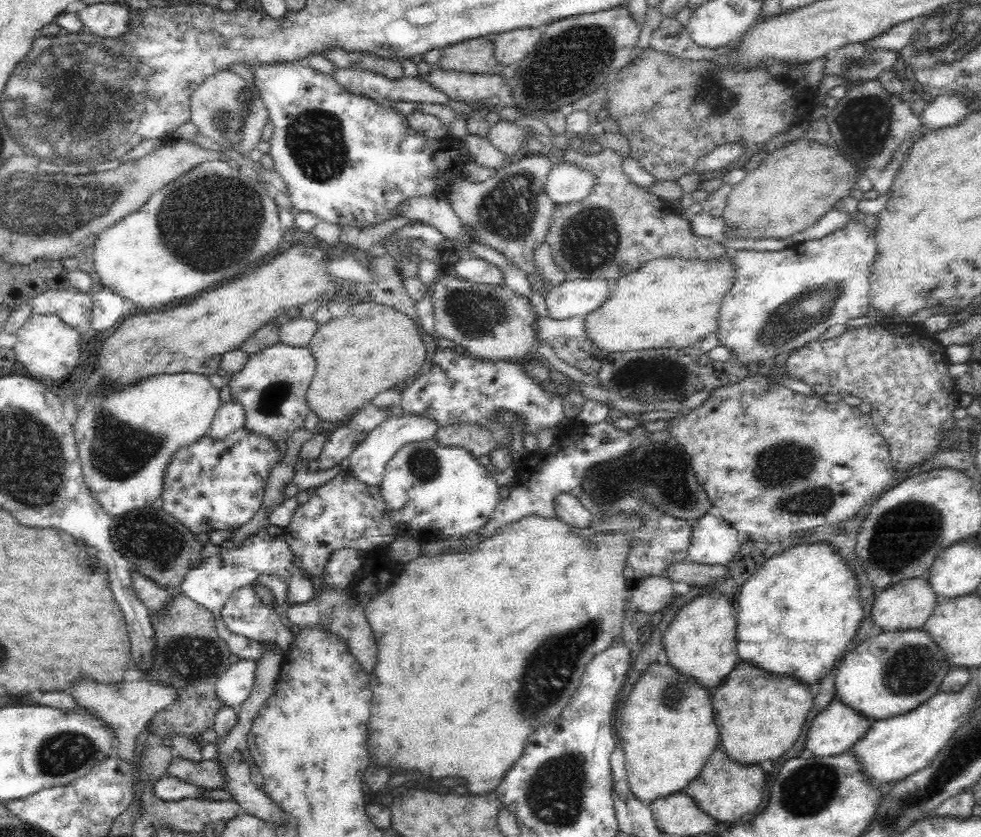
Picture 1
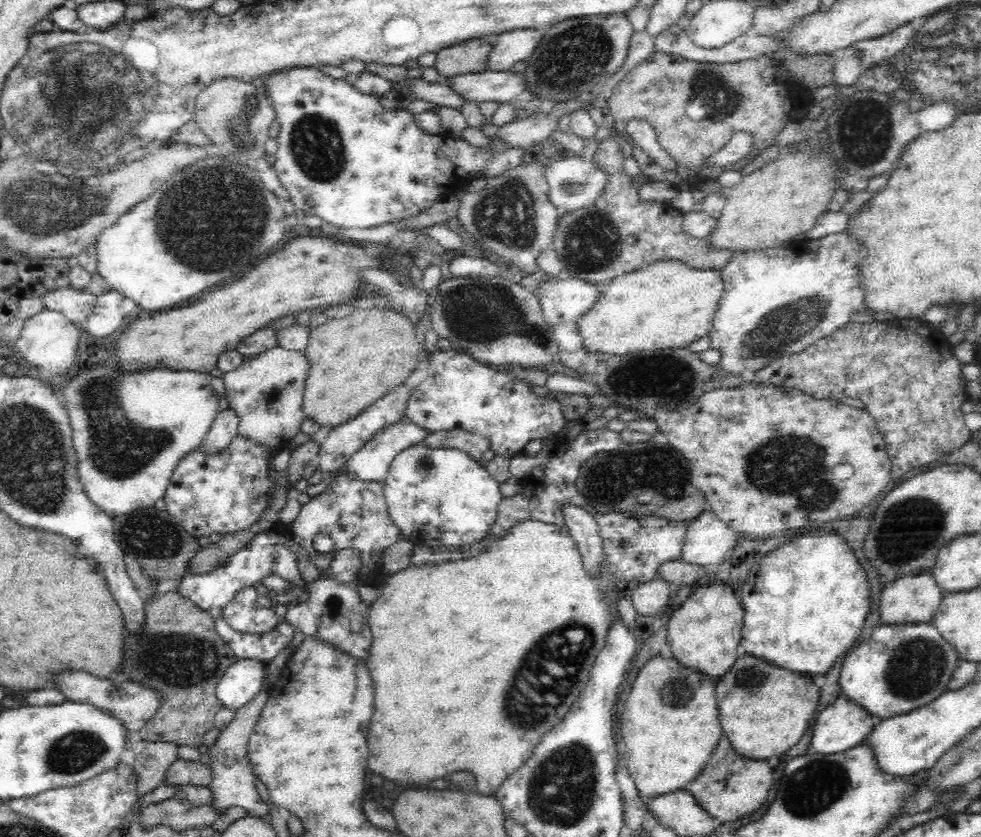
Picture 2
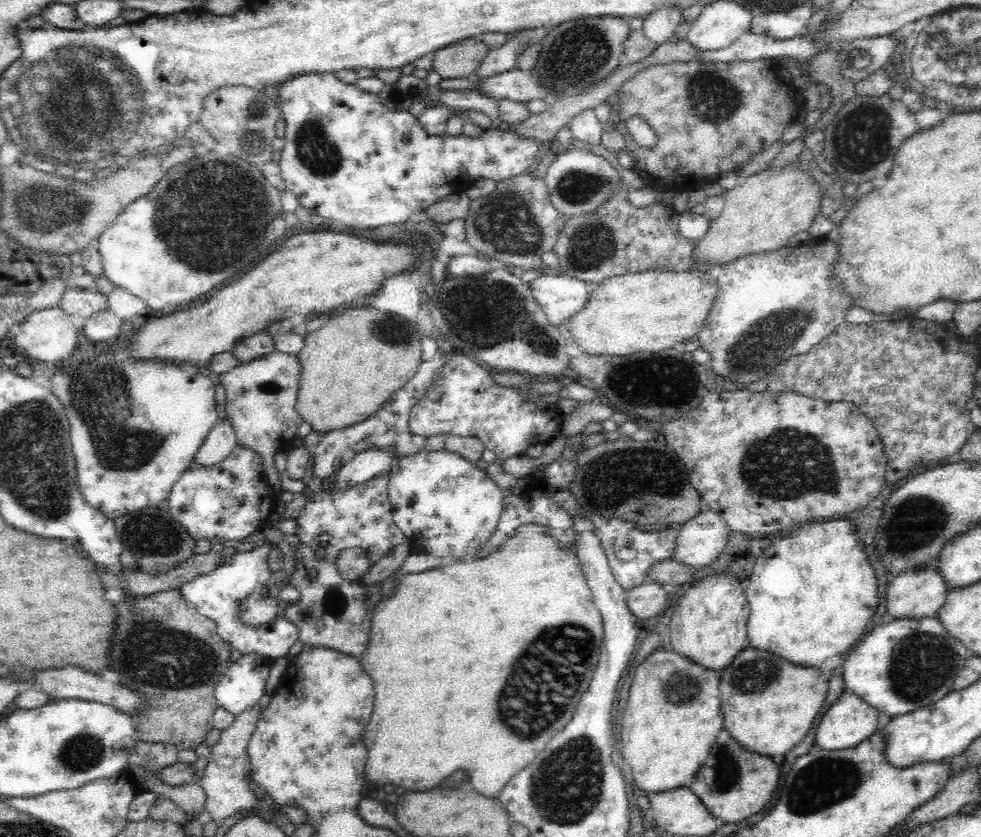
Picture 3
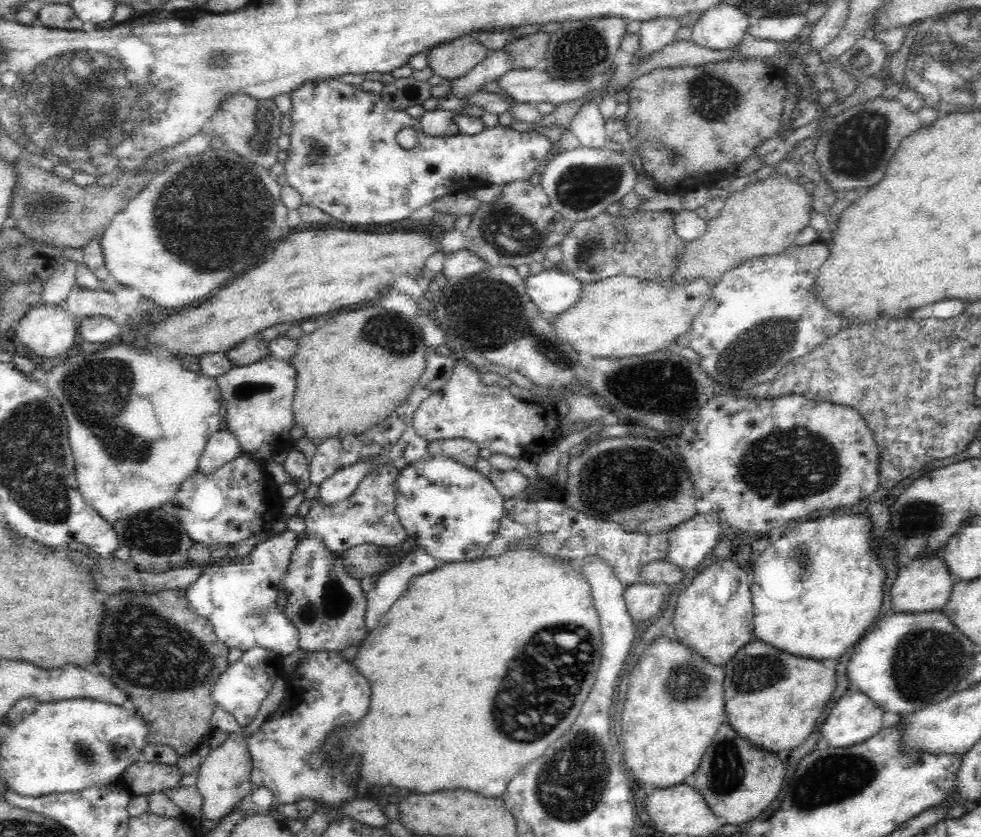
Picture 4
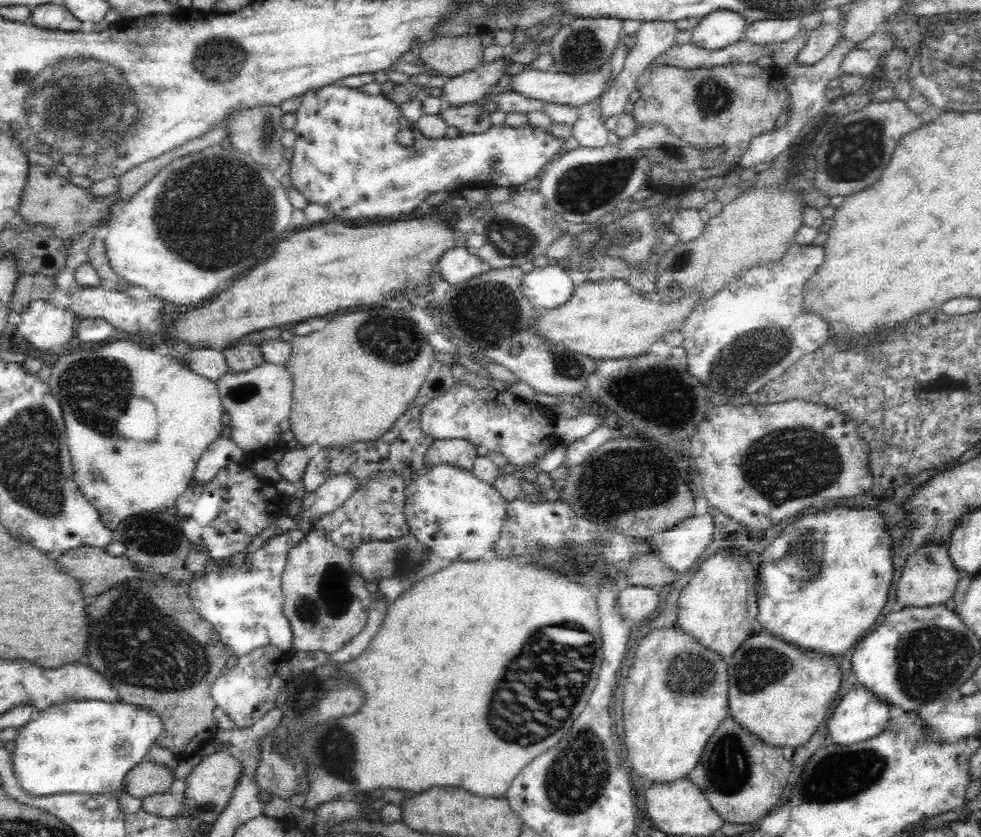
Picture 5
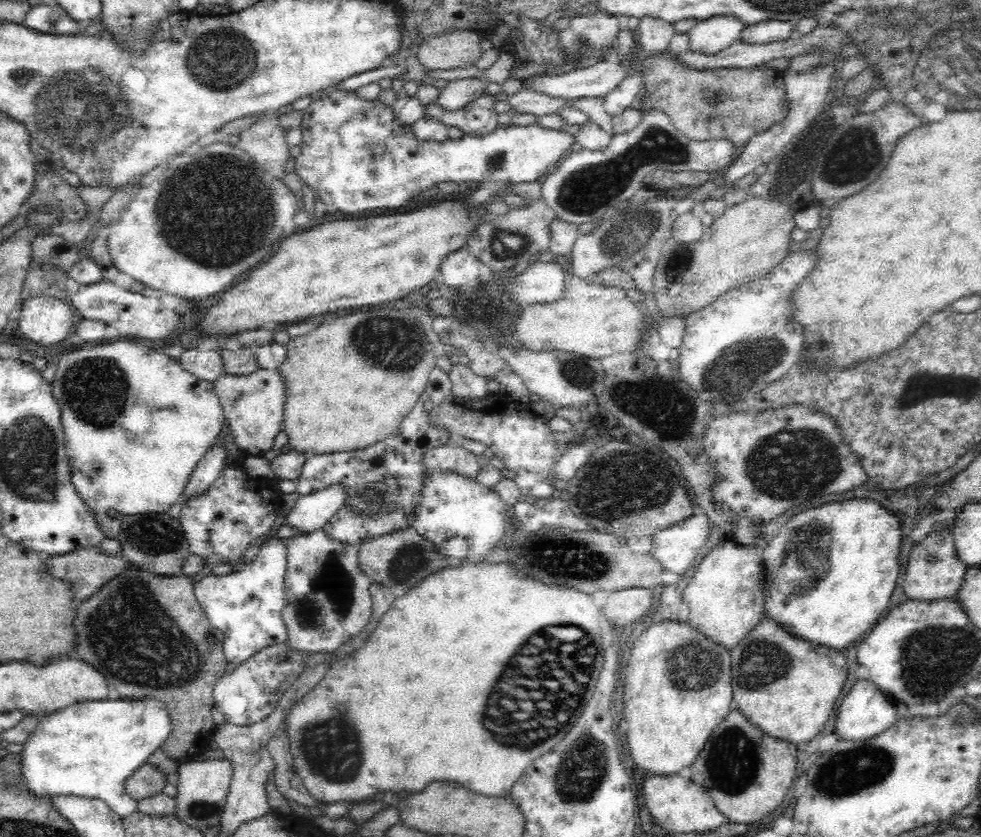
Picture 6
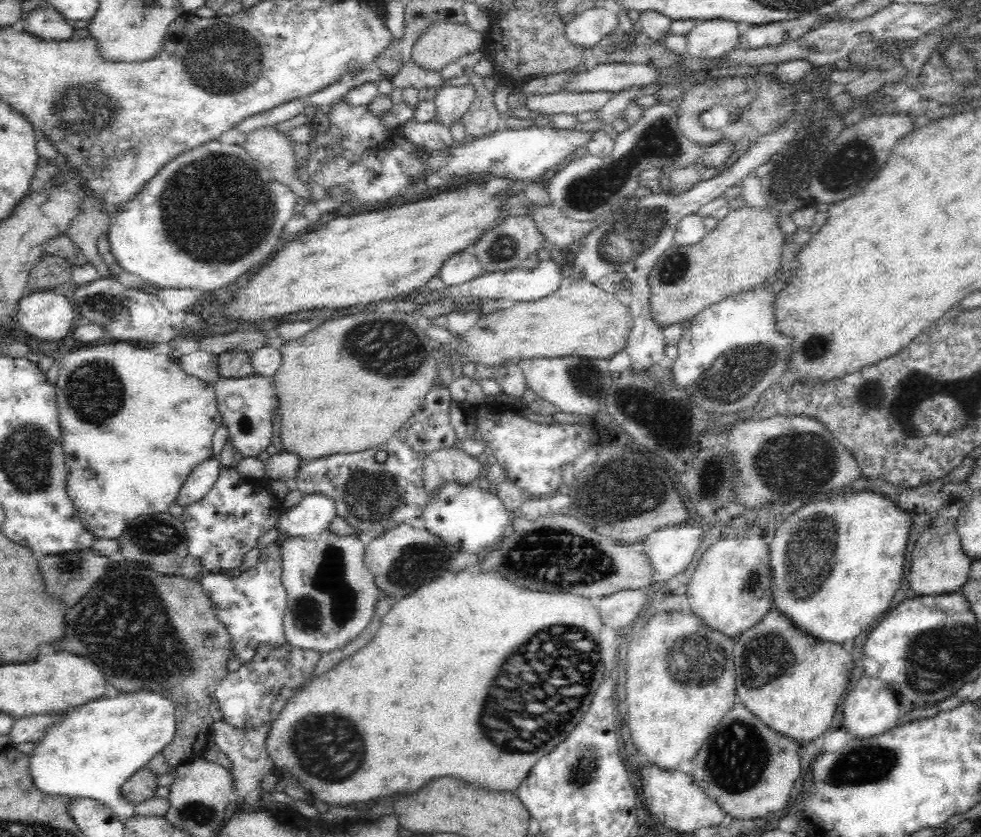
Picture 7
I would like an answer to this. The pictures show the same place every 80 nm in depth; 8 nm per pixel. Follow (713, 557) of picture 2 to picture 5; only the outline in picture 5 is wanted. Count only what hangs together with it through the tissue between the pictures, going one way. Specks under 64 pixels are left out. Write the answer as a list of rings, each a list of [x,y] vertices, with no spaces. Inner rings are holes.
[[[692,516],[655,537],[656,554],[673,572],[683,575],[710,544],[714,532],[712,516]]]

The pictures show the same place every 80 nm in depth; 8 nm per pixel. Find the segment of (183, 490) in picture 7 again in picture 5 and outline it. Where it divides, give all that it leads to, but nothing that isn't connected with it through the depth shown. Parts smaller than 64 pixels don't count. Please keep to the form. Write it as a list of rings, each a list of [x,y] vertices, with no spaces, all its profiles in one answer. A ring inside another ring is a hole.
[[[218,437],[198,459],[191,485],[206,485],[218,476],[218,472],[226,464],[234,461],[238,463],[243,456],[244,451],[234,443],[231,437]]]

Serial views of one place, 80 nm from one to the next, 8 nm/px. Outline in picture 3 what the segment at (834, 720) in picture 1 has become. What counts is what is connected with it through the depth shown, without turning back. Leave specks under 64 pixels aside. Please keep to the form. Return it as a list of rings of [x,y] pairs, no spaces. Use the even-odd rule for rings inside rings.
[[[845,690],[822,716],[816,730],[816,744],[826,751],[854,748],[877,732],[878,717],[875,708]]]

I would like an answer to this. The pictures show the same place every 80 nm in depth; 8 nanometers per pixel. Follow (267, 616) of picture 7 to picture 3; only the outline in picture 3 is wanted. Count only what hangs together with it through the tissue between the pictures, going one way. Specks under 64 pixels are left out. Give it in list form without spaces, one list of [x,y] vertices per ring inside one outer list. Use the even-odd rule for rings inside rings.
[[[286,540],[278,543],[266,542],[252,552],[232,554],[232,558],[224,556],[218,568],[197,576],[179,589],[183,597],[196,607],[198,613],[215,623],[218,636],[232,648],[237,648],[244,655],[260,654],[273,659],[286,657],[288,650],[299,640],[298,628],[281,613],[270,624],[261,628],[247,627],[242,623],[239,606],[252,593],[265,595],[272,584],[285,583],[293,571],[294,552],[295,549]]]

